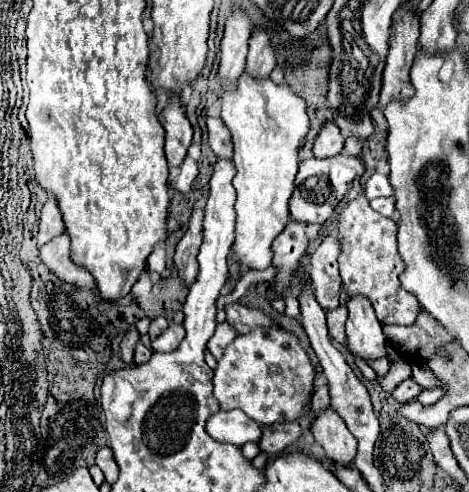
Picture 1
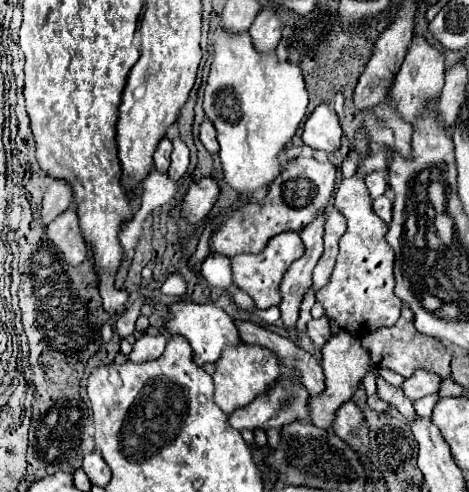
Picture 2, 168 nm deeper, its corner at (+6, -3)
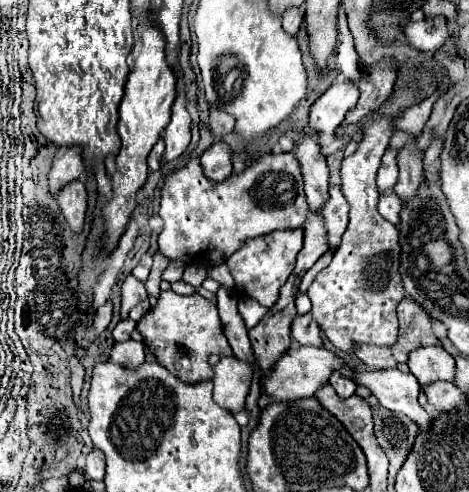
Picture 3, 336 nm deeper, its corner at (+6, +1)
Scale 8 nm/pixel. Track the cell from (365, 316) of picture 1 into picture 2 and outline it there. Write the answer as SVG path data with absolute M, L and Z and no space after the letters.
M340 330L336 336L332 336L324 346L322 346L322 370L326 376L326 390L320 396L310 398L310 422L316 424L318 428L328 428L328 432L332 430L332 418L334 412L352 398L352 394L358 390L360 380L366 376L368 368L370 368L370 358L368 352L362 348L360 340L354 338L352 334L348 334L346 330Z

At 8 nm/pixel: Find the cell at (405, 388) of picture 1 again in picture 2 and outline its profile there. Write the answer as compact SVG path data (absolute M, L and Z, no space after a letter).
M420 370L420 372L414 372L412 378L406 378L400 388L402 388L404 394L414 402L414 400L418 400L418 398L422 398L422 396L438 394L440 382L442 382L442 378L436 376L434 372L424 372L424 370Z

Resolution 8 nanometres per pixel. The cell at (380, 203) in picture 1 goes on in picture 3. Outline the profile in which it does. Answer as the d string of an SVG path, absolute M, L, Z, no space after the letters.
M380 194L378 200L378 210L380 214L390 220L392 224L400 222L400 210L402 210L402 200L398 196L388 196L388 194Z

